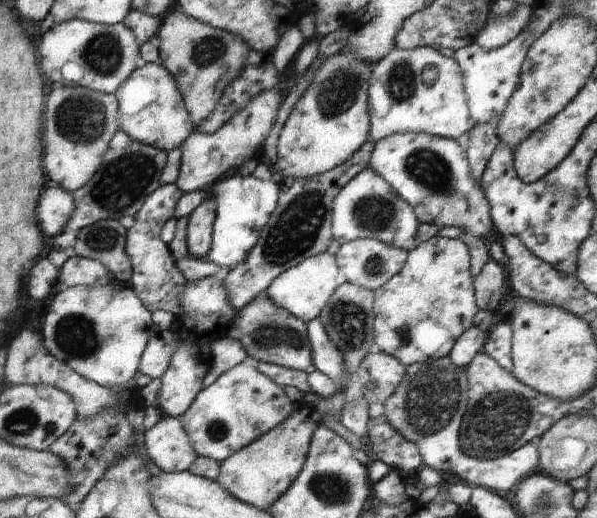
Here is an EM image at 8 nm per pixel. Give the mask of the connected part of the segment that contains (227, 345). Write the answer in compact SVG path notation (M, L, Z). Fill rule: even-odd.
M228 336L216 339L211 344L211 353L210 368L203 378L205 388L217 381L217 378L221 377L226 371L250 359L241 342Z

